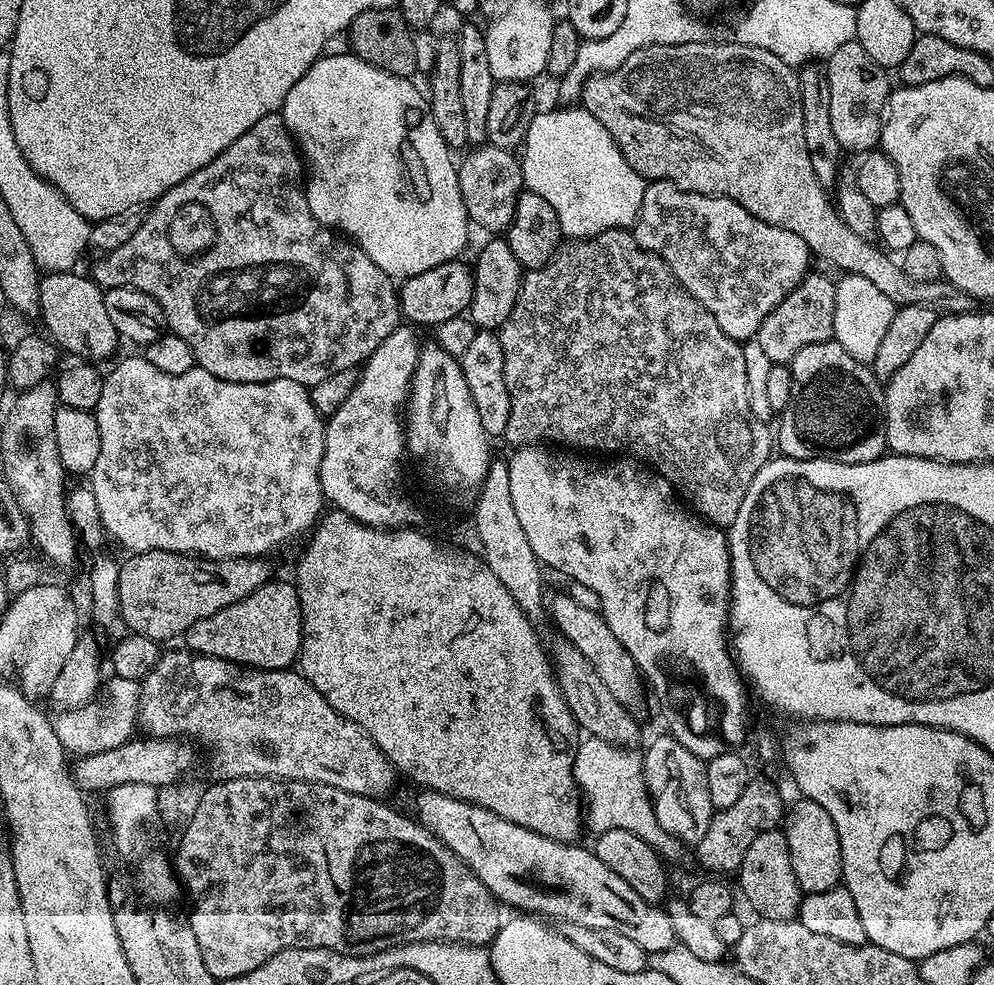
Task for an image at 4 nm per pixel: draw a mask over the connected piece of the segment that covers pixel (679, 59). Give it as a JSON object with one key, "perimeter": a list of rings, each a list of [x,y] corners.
{"perimeter":[[[707,39],[702,42],[675,44],[674,46],[651,44],[642,50],[634,50],[634,54],[630,54],[630,58],[626,58],[626,62],[622,62],[622,66],[618,66],[618,70],[601,72],[599,76],[589,78],[584,84],[582,106],[590,114],[594,114],[594,118],[598,118],[598,122],[602,122],[602,126],[606,126],[606,130],[610,134],[610,138],[614,138],[618,150],[622,150],[622,158],[626,158],[626,162],[630,162],[630,166],[634,166],[634,170],[639,176],[644,177],[645,181],[665,180],[687,192],[730,198],[734,202],[738,202],[738,206],[742,206],[750,214],[754,214],[754,218],[758,218],[770,226],[790,230],[790,234],[798,234],[798,238],[802,238],[802,242],[806,242],[809,253],[815,259],[817,256],[818,259],[825,260],[826,263],[833,264],[836,268],[841,268],[839,270],[841,273],[866,278],[878,290],[882,290],[882,294],[886,294],[886,298],[890,298],[890,302],[894,302],[898,306],[906,304],[930,306],[937,314],[950,316],[973,311],[974,301],[966,294],[966,290],[960,290],[958,286],[954,286],[949,280],[943,278],[934,282],[918,282],[910,278],[897,261],[896,264],[892,261],[895,259],[879,243],[863,240],[861,236],[854,234],[854,230],[850,230],[850,226],[846,226],[844,219],[836,213],[836,205],[830,199],[829,193],[818,182],[818,178],[814,178],[814,166],[810,166],[810,154],[806,150],[806,141],[802,135],[802,98],[798,86],[797,69],[793,65],[782,62],[782,58],[774,58],[774,54],[770,54],[770,50],[762,50],[758,46],[746,46],[735,42],[711,44]]]}

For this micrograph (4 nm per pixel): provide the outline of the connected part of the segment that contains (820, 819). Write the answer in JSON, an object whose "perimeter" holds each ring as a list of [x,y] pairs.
{"perimeter":[[[797,799],[797,804],[787,809],[782,821],[782,831],[786,838],[786,846],[790,846],[790,863],[794,865],[794,878],[798,878],[800,891],[804,894],[822,894],[822,890],[830,890],[841,883],[844,871],[842,870],[842,854],[838,842],[838,830],[834,826],[834,818],[818,806],[813,800]]]}

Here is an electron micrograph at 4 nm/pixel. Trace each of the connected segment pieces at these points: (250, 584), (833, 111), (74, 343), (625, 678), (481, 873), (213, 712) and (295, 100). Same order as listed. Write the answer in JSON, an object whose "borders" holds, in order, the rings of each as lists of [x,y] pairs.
{"borders":[[[[150,550],[149,552],[137,552],[127,557],[128,561],[120,564],[120,573],[118,574],[118,602],[120,603],[120,618],[123,627],[128,632],[137,632],[146,638],[157,642],[172,640],[175,636],[183,637],[194,626],[194,622],[202,622],[202,618],[210,618],[210,614],[218,614],[218,610],[226,610],[226,606],[231,606],[240,602],[248,595],[252,594],[263,584],[270,580],[268,574],[268,560],[264,558],[238,558],[237,560],[206,560],[203,556],[194,556],[183,552],[163,552],[162,550]]],[[[855,40],[846,42],[846,46],[834,50],[826,61],[826,75],[830,90],[830,123],[834,129],[834,138],[838,138],[845,153],[863,154],[873,151],[880,142],[882,117],[888,107],[890,87],[889,73]]],[[[79,271],[49,272],[40,281],[40,315],[44,320],[43,331],[47,333],[57,349],[69,352],[69,357],[79,358],[84,362],[101,362],[107,356],[115,357],[118,337],[114,330],[114,322],[110,322],[106,302],[104,301],[105,289],[98,287],[87,275],[79,276]]],[[[560,592],[556,597],[549,599],[546,604],[546,612],[556,623],[556,628],[560,631],[559,635],[567,640],[569,644],[578,646],[578,650],[586,658],[590,658],[590,666],[598,670],[598,678],[614,694],[618,703],[626,709],[636,710],[640,704],[640,699],[646,693],[646,684],[640,675],[640,668],[630,658],[626,646],[614,638],[614,630],[606,626],[603,615],[595,607],[587,608],[580,600],[575,600],[572,596]]],[[[424,790],[421,791],[421,793],[421,796],[416,800],[416,812],[414,811],[415,819],[418,820],[426,830],[433,832],[433,834],[435,834],[437,838],[440,839],[440,841],[442,841],[442,843],[447,846],[447,848],[451,850],[452,853],[456,855],[469,870],[471,870],[471,872],[474,873],[474,875],[486,886],[486,890],[490,890],[490,894],[495,896],[501,905],[507,906],[507,904],[509,904],[510,907],[516,908],[512,910],[519,910],[524,914],[535,914],[540,918],[549,918],[548,916],[553,916],[554,919],[560,920],[559,922],[563,922],[564,924],[577,924],[578,926],[590,926],[594,930],[616,932],[619,936],[625,936],[634,942],[638,942],[638,946],[642,946],[642,950],[649,954],[654,952],[665,952],[666,950],[677,947],[674,925],[670,922],[667,911],[665,911],[663,907],[655,904],[647,904],[642,898],[638,898],[638,894],[634,894],[634,889],[632,889],[621,876],[614,874],[614,870],[610,870],[610,866],[606,866],[606,862],[602,862],[602,858],[598,858],[591,847],[579,848],[579,843],[576,842],[563,844],[554,838],[546,838],[542,834],[538,834],[529,828],[518,826],[506,818],[498,818],[498,814],[494,814],[482,806],[468,804],[464,800],[455,800],[452,796],[447,796],[441,792]]],[[[191,650],[184,652],[165,651],[160,661],[146,674],[146,678],[140,684],[140,707],[138,709],[138,724],[145,728],[147,735],[152,738],[187,738],[192,742],[205,744],[212,751],[213,777],[221,780],[233,780],[239,776],[269,776],[271,780],[305,780],[311,784],[325,784],[326,786],[338,786],[338,790],[346,790],[350,794],[362,794],[377,798],[387,797],[387,792],[396,784],[398,773],[396,768],[380,750],[368,735],[347,716],[338,714],[330,702],[299,671],[284,669],[270,669],[268,671],[245,670],[241,665],[230,660],[219,660],[213,656],[198,656]]],[[[355,54],[346,56],[321,56],[316,63],[294,82],[290,94],[286,94],[282,115],[288,133],[298,145],[298,151],[306,161],[306,187],[304,193],[310,206],[310,214],[314,214],[321,226],[328,230],[340,228],[343,235],[352,243],[357,244],[361,250],[390,277],[407,278],[414,274],[422,274],[422,270],[434,270],[434,266],[442,266],[442,262],[450,262],[461,255],[460,251],[468,244],[468,228],[470,221],[466,214],[466,206],[462,202],[462,190],[458,190],[457,161],[452,161],[450,145],[438,134],[438,126],[434,126],[432,111],[428,108],[428,102],[423,91],[420,92],[412,85],[411,79],[395,76]]]]}

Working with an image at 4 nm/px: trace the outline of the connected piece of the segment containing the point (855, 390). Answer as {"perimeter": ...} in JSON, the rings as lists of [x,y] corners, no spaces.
{"perimeter":[[[835,340],[802,346],[791,362],[792,385],[790,402],[779,413],[778,448],[791,460],[833,460],[843,464],[865,464],[885,455],[888,448],[884,417],[885,385],[873,374],[871,367],[846,354]]]}

